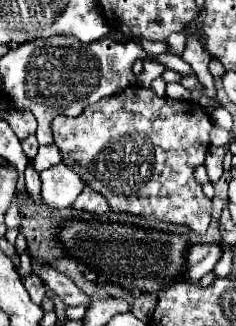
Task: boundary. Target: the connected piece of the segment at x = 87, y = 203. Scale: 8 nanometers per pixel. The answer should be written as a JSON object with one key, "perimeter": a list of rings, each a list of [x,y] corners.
{"perimeter":[[[84,187],[84,191],[80,193],[80,197],[74,201],[74,207],[76,209],[86,209],[86,211],[92,211],[94,215],[104,215],[110,207],[108,207],[108,201],[104,201],[104,197],[98,193],[98,191],[92,191],[88,187]]]}

